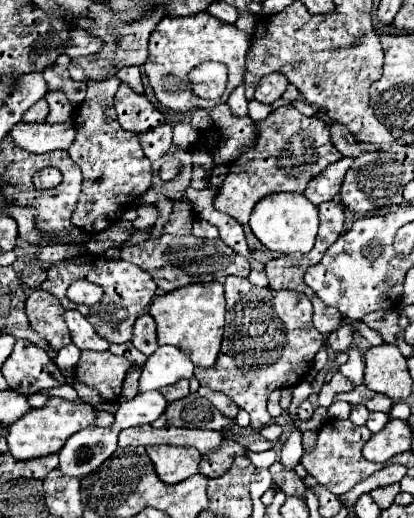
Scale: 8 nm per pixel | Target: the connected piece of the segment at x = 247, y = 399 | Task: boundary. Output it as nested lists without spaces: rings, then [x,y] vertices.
[[[228,276],[224,282],[224,290],[226,290],[226,328],[222,350],[212,368],[196,368],[194,374],[200,386],[218,390],[230,396],[240,408],[244,408],[250,414],[250,426],[258,430],[272,422],[266,410],[268,394],[276,388],[294,386],[304,378],[304,374],[312,366],[314,354],[324,346],[324,336],[312,326],[312,302],[306,298],[306,294],[294,290],[276,292],[270,288],[258,288],[250,284],[246,278],[238,276]]]

